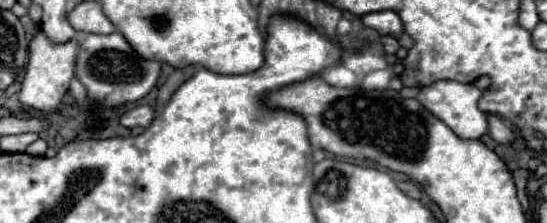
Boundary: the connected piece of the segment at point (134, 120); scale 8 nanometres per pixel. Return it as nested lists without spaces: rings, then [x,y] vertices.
[[[143,104],[143,106],[135,106],[135,108],[127,110],[127,112],[121,116],[121,124],[123,124],[125,128],[133,128],[133,126],[147,128],[147,126],[151,124],[153,116],[155,116],[155,110],[153,110],[151,106],[147,106],[147,104]]]

